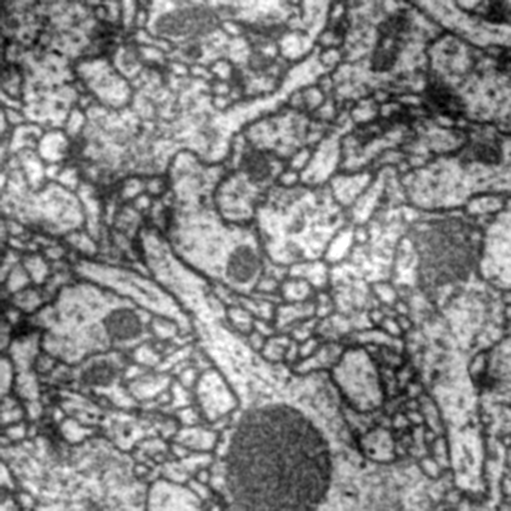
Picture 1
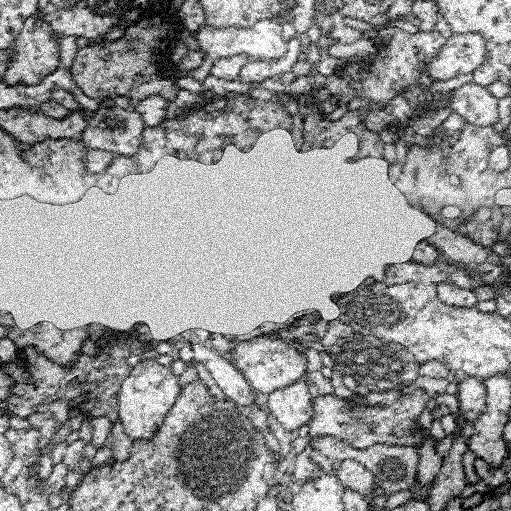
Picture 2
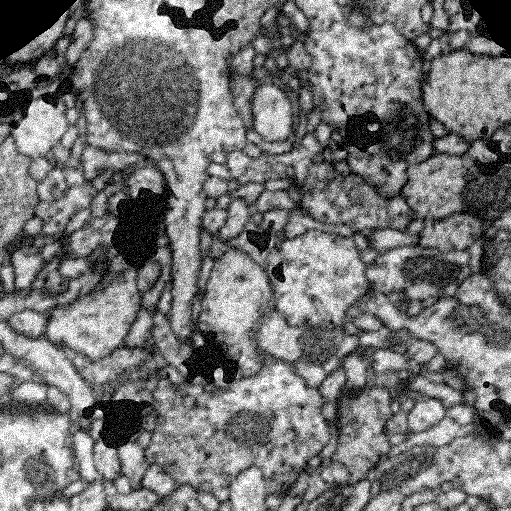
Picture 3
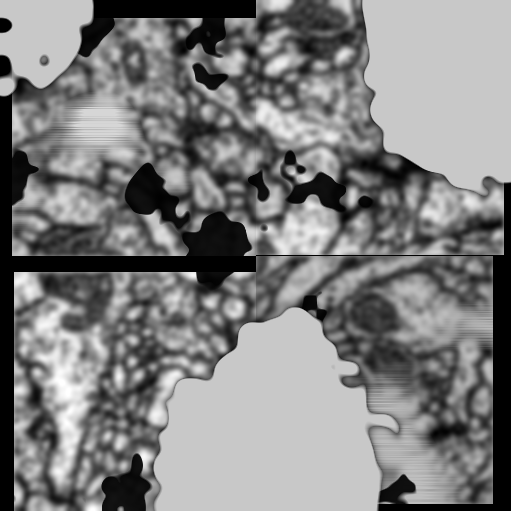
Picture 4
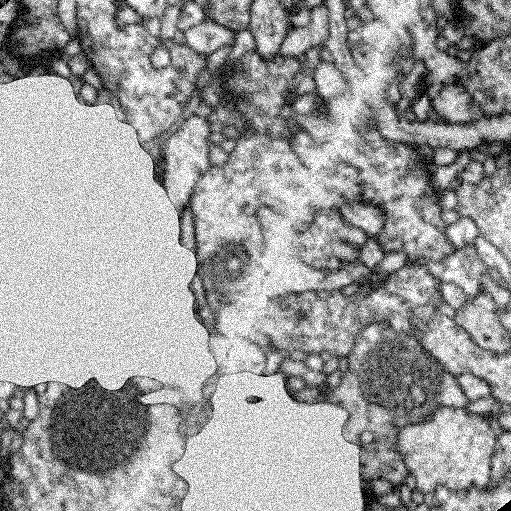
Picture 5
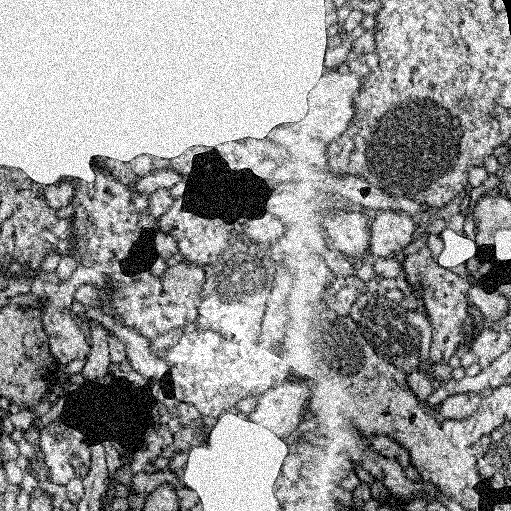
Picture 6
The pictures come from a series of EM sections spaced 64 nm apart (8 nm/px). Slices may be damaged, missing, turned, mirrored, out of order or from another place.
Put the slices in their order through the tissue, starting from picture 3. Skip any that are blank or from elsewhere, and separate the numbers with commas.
3, 1, 4, 5, 6, 2

